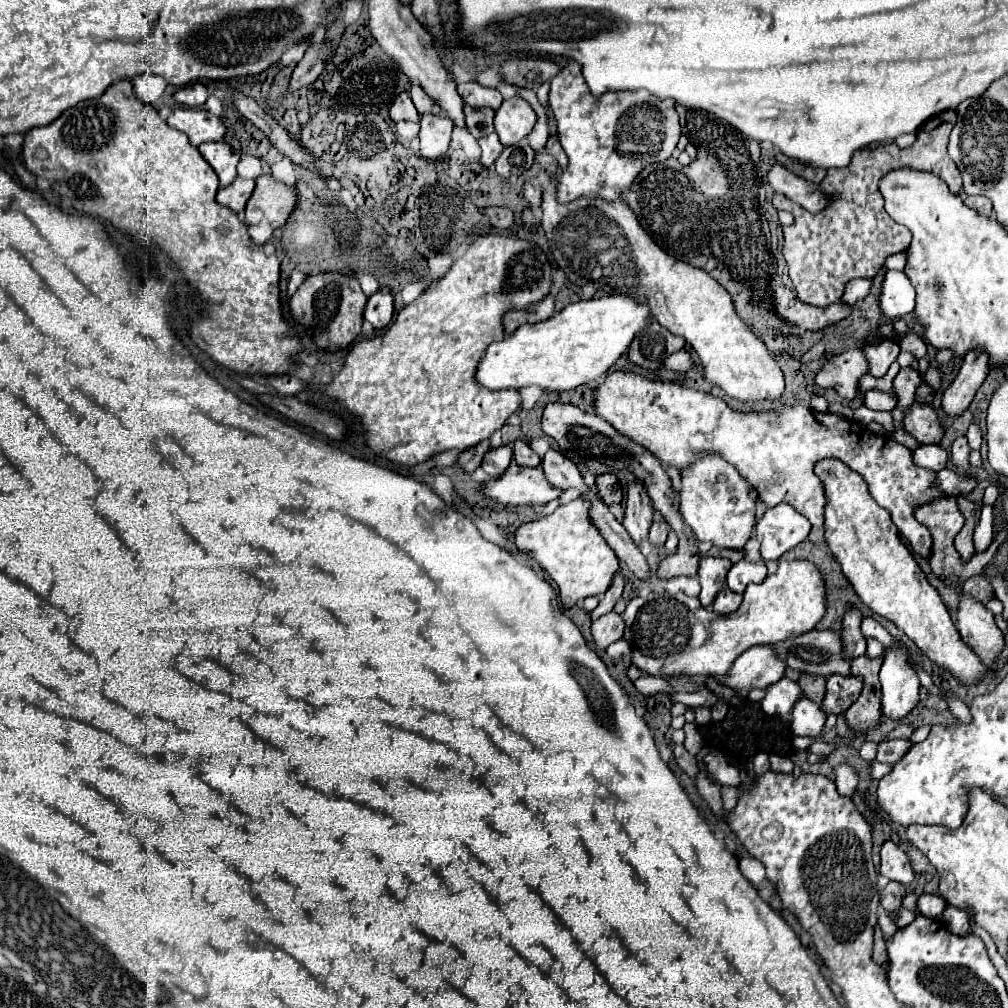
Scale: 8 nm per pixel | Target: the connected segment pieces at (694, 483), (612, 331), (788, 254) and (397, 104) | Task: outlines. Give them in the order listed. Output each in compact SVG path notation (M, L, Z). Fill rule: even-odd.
M715 452L697 454L695 460L681 470L681 516L695 532L697 540L711 542L719 548L741 550L751 538L755 526L755 498L749 496L749 482L733 464L715 456Z
M605 296L565 306L557 316L537 324L521 324L513 334L495 340L481 358L475 380L489 390L521 390L539 386L545 392L567 392L603 376L627 352L651 312L629 296Z
M953 110L937 114L917 130L913 146L901 150L895 142L879 144L875 148L863 148L853 154L853 160L845 168L827 170L825 180L819 184L827 198L827 208L817 214L807 212L789 198L775 194L773 206L787 210L795 216L795 224L783 228L783 256L789 266L789 276L795 284L797 296L813 306L829 306L843 294L843 286L853 278L873 278L883 268L887 256L905 252L909 248L909 230L895 220L883 208L883 196L879 192L879 180L897 168L917 168L931 172L947 182L951 194L961 192L961 172L947 154L949 132L957 120Z
M401 92L401 94L393 100L393 104L391 104L391 108L389 108L389 116L391 116L393 122L401 122L401 120L419 122L419 114L417 114L417 110L415 110L415 106L413 106L413 102L411 102L409 92Z

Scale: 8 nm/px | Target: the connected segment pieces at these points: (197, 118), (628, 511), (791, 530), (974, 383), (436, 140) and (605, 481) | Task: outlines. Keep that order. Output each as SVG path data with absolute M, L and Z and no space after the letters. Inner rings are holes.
M177 106L169 118L167 124L175 130L181 130L187 134L189 142L193 146L199 146L201 142L213 142L221 140L225 134L225 126L221 118L213 116L205 108L185 108Z
M635 480L627 486L627 508L625 508L623 526L633 538L633 542L641 544L641 540L647 538L649 534L651 522L653 522L651 500L645 492L645 486L639 480Z
M781 502L763 514L755 532L761 542L761 556L765 560L777 560L809 536L811 524L791 504Z
M969 352L965 356L957 378L951 382L951 386L943 392L941 398L941 408L947 416L957 418L967 410L977 388L983 384L983 380L989 374L987 360L989 358L985 356L985 352Z
M423 114L421 116L421 130L419 130L421 156L423 158L443 156L449 148L451 132L453 132L453 122L449 118Z
M601 474L597 476L597 490L599 490L599 496L603 498L605 504L619 504L621 498L623 498L623 492L621 492L621 484L617 480L617 476L613 474Z

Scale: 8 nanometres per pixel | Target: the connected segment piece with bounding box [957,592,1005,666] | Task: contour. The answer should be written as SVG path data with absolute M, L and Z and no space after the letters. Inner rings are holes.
M959 592L959 608L957 608L957 628L963 640L973 648L973 652L991 666L993 660L1005 648L1003 634L995 624L993 612L985 608L977 598Z

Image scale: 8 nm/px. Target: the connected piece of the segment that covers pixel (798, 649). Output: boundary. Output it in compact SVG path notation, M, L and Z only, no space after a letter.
M811 630L777 642L773 652L785 662L787 668L821 676L849 674L851 660L841 654L839 634L831 630Z

